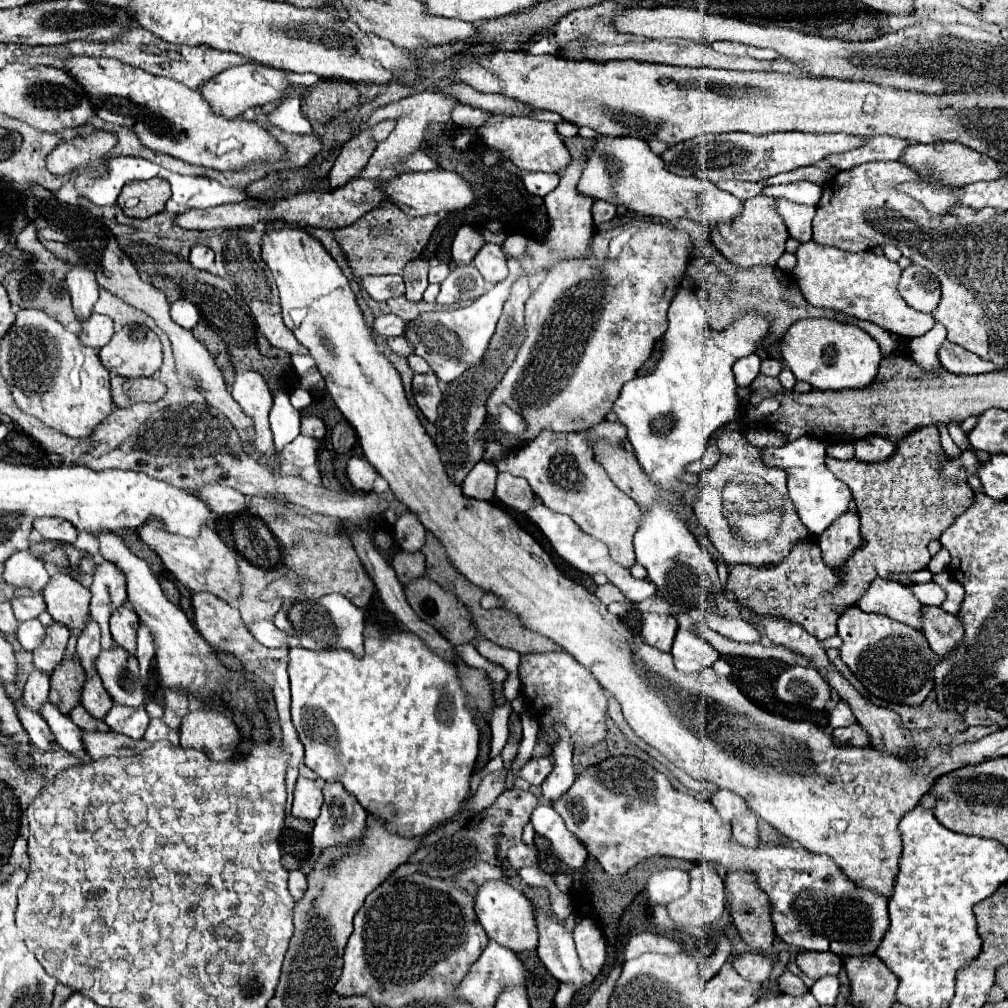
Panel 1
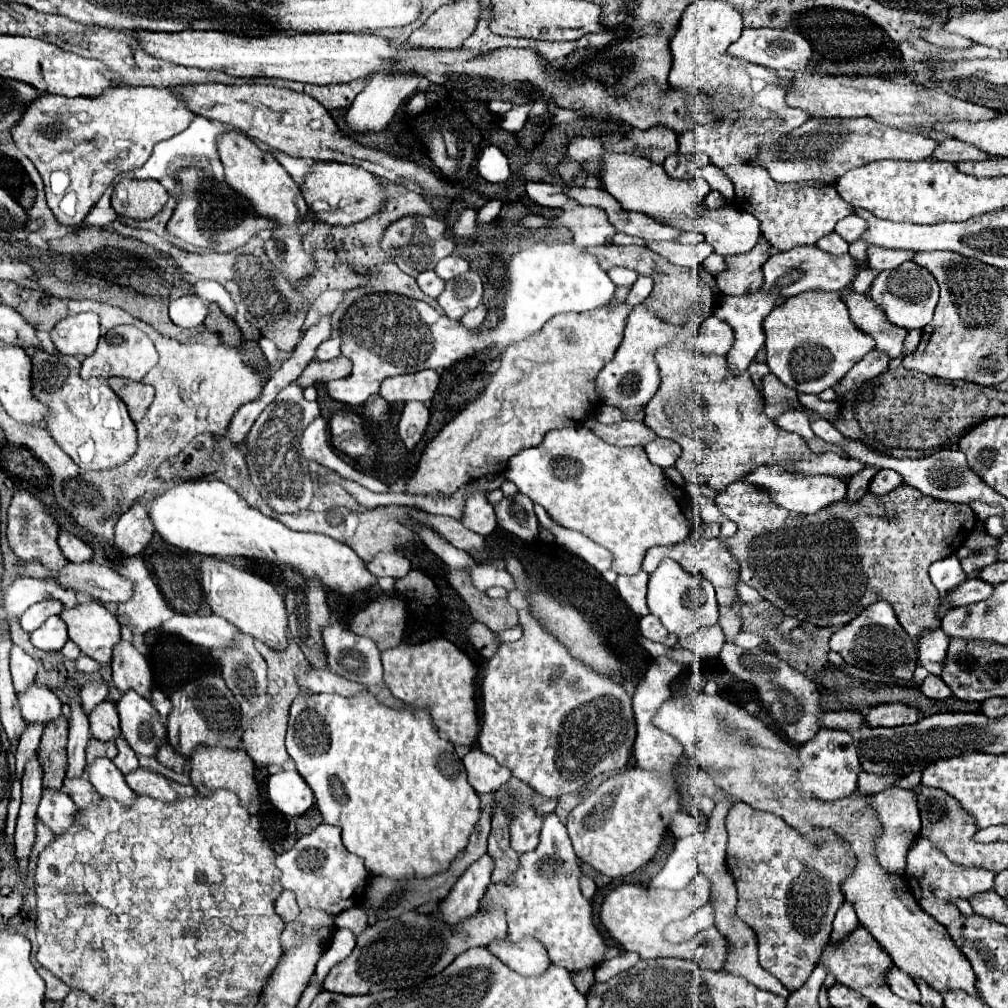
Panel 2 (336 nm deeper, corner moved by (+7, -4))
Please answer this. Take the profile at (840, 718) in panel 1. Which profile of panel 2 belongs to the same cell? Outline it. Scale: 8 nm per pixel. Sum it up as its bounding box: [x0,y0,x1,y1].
[797,729,861,801]

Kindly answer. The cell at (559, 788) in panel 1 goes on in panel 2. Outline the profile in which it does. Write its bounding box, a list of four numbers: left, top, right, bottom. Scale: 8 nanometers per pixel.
[481,813,607,973]

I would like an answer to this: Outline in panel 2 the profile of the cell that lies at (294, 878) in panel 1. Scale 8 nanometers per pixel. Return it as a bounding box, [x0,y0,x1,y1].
[275,891,299,923]

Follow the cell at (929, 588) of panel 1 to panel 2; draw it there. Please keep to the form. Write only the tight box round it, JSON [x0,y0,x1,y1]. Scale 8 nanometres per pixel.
[949,579,995,607]

